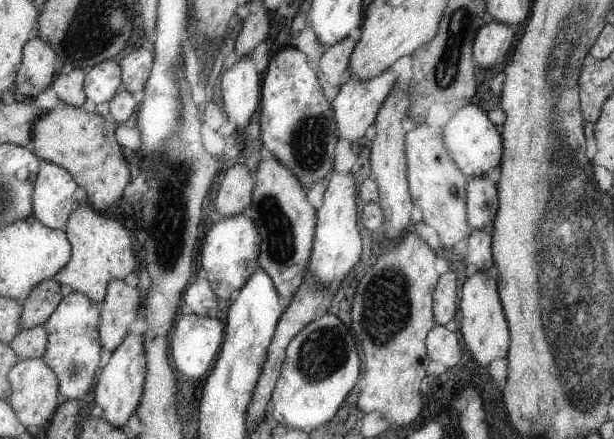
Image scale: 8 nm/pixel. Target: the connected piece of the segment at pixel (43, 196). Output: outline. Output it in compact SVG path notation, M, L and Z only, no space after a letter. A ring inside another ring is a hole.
M41 161L33 191L33 213L35 218L50 229L59 230L70 215L77 210L73 193L78 183L59 165Z

